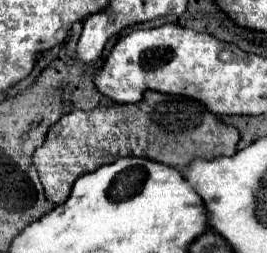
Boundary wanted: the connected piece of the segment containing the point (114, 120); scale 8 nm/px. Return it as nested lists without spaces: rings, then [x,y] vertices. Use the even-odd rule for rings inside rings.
[[[145,91],[143,99],[133,105],[95,107],[91,111],[71,111],[63,115],[49,129],[45,143],[35,151],[33,163],[45,197],[61,205],[67,201],[77,177],[113,163],[119,157],[147,157],[183,169],[193,159],[235,155],[239,139],[239,129],[217,119],[203,103],[189,97]]]

